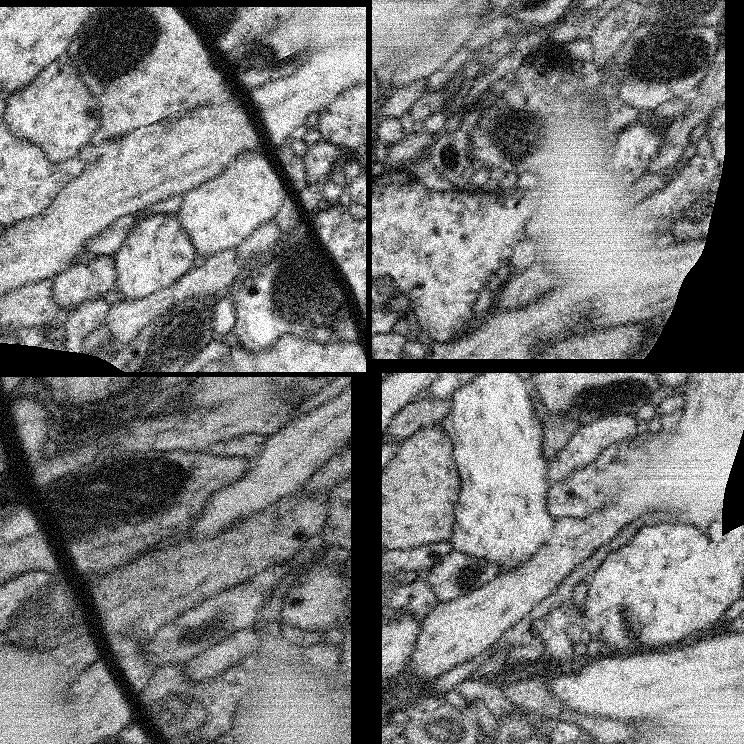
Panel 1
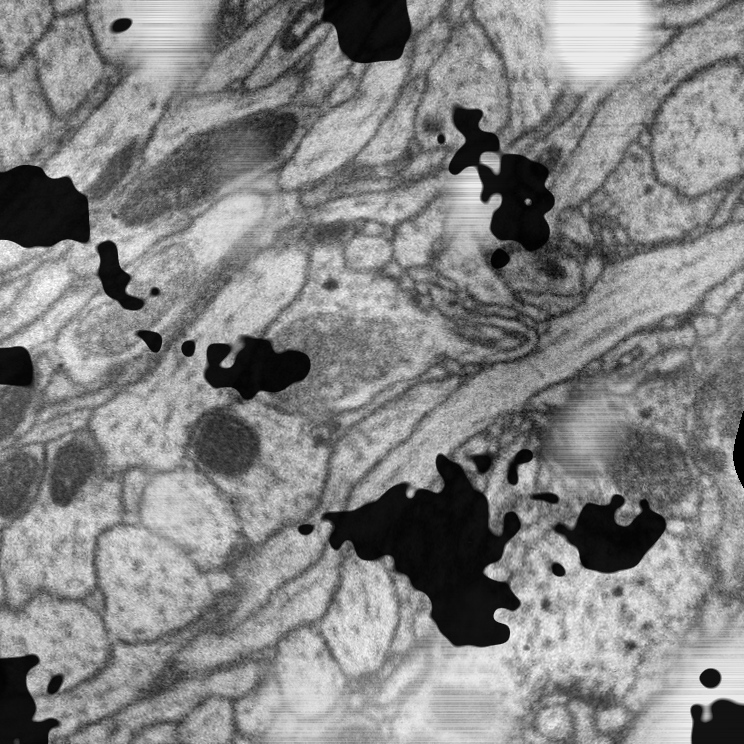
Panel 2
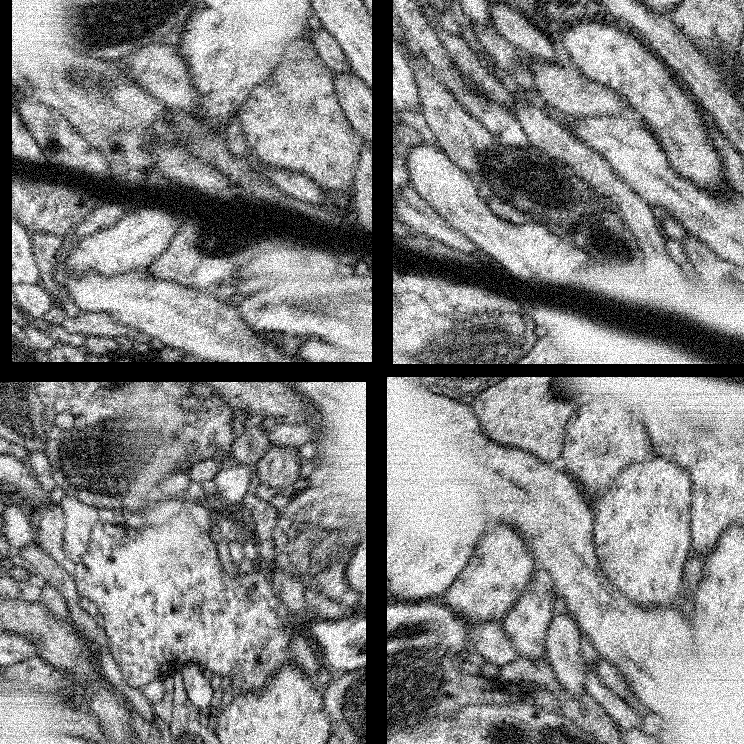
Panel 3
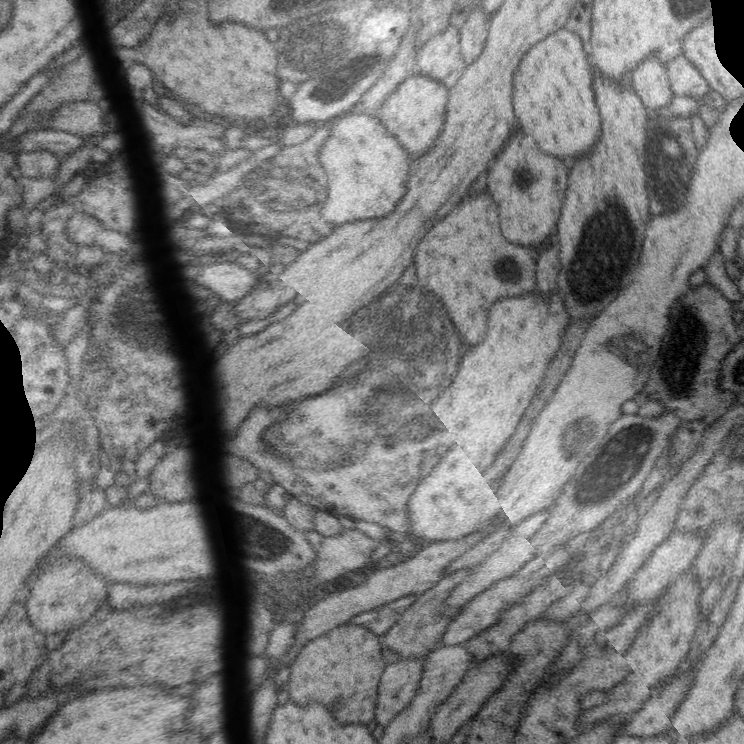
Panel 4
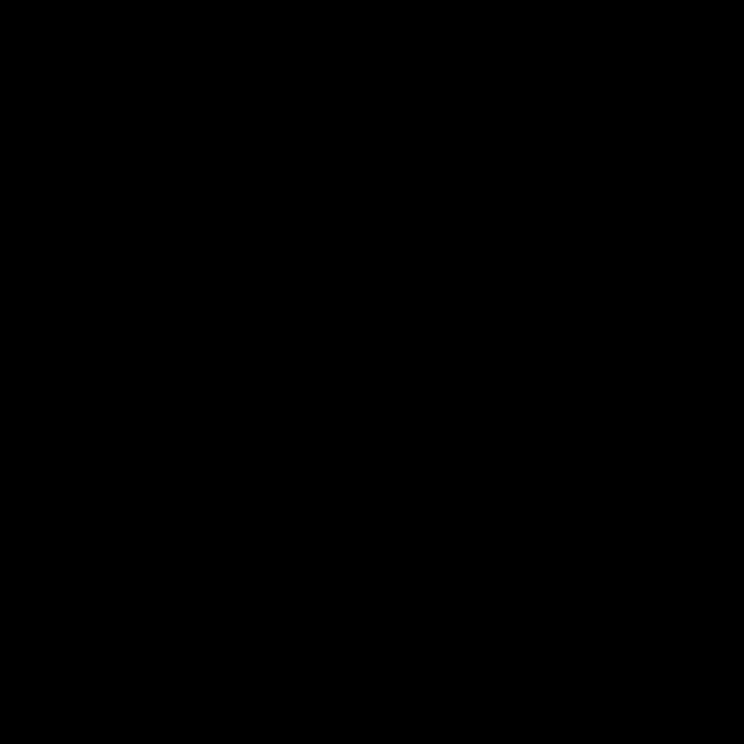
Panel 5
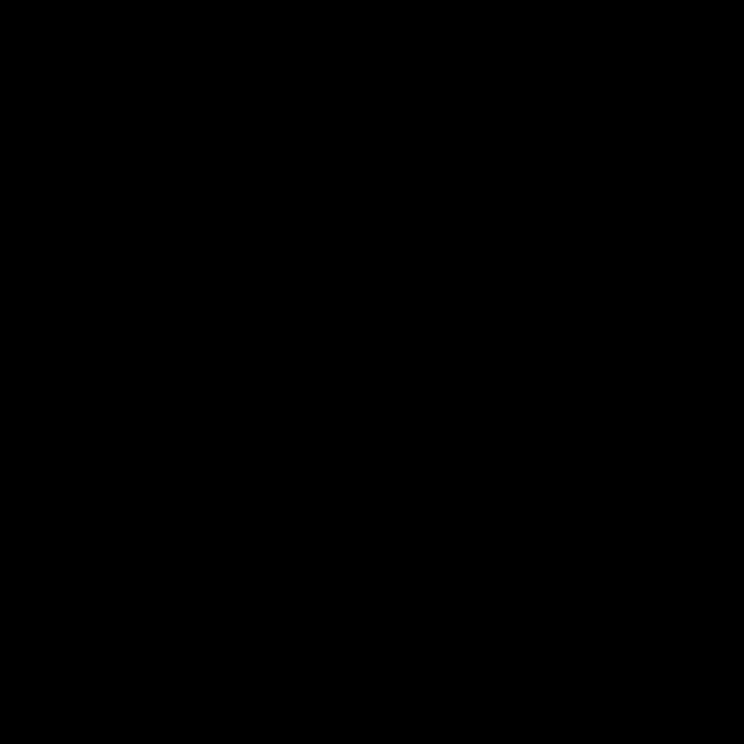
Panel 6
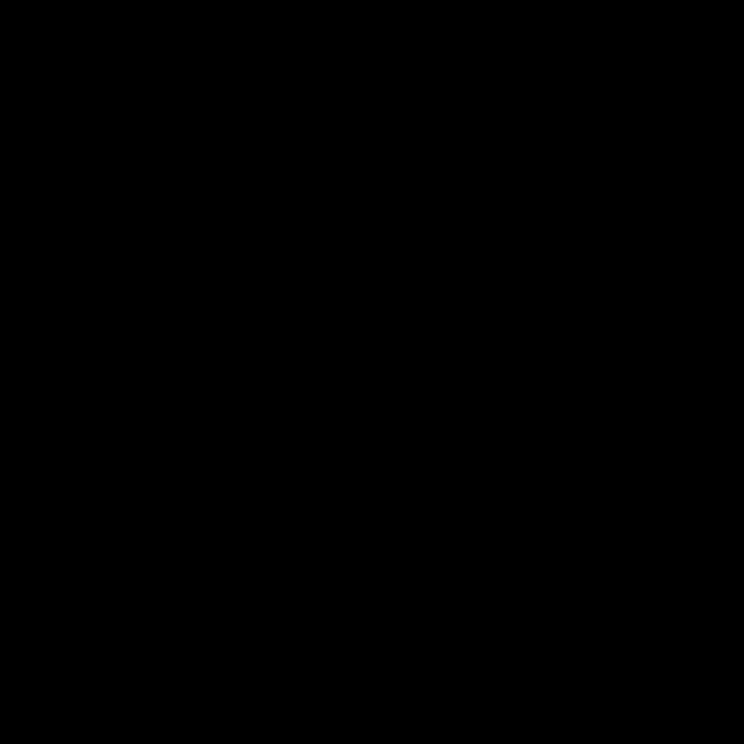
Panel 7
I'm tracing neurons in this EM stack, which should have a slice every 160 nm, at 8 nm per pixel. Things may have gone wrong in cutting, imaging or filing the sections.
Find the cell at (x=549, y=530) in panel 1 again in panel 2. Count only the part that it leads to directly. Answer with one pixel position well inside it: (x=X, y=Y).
(x=514, y=2)

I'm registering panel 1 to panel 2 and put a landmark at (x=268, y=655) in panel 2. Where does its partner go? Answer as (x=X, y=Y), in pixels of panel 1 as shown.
(x=118, y=212)

